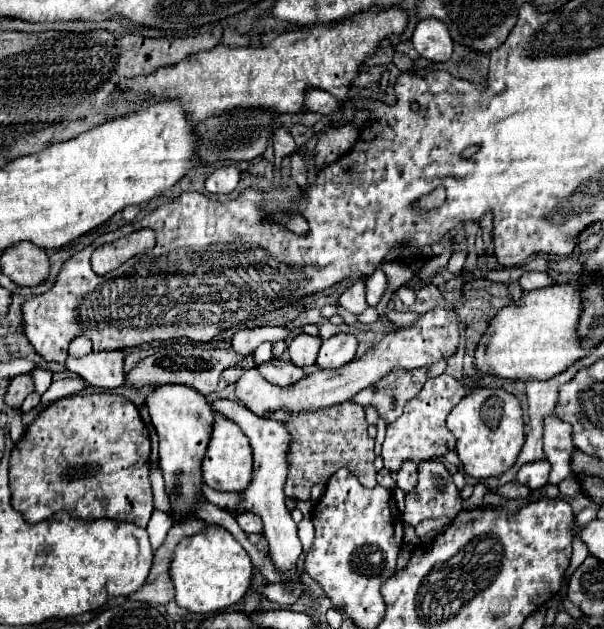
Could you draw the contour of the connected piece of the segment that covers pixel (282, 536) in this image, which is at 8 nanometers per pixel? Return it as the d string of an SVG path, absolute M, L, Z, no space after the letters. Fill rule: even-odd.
M215 400L213 404L215 404L215 408L217 408L217 412L221 416L227 416L227 418L231 418L233 422L237 422L241 426L241 430L249 438L249 444L251 444L251 450L253 450L253 474L251 474L251 482L241 492L241 502L237 504L235 514L253 512L253 514L257 514L257 516L263 518L263 524L265 524L265 532L263 534L267 538L269 554L271 554L275 566L279 570L287 572L285 582L295 580L297 578L297 558L303 552L303 546L301 546L301 540L297 536L297 524L293 522L289 510L285 508L285 494L283 494L283 486L285 486L285 478L287 478L287 470L289 470L287 468L289 432L283 426L283 422L255 416L245 406L241 406L239 402Z

